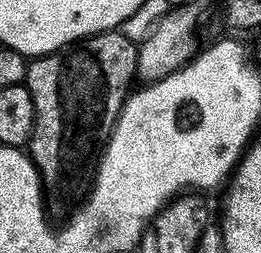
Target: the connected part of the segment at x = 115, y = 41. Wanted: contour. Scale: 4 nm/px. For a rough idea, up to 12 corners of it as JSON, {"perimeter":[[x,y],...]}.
{"perimeter":[[100,32],[37,56],[27,155],[76,196],[137,79],[137,41]]}

